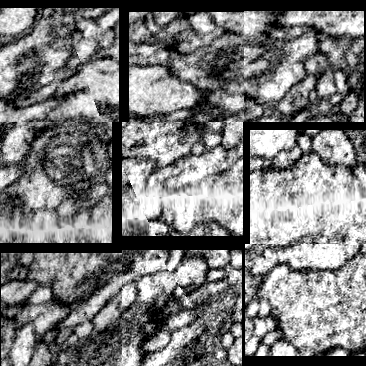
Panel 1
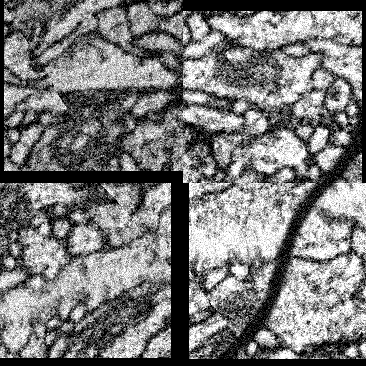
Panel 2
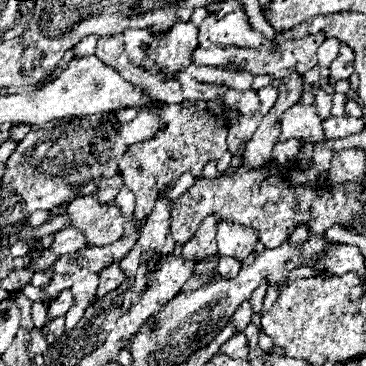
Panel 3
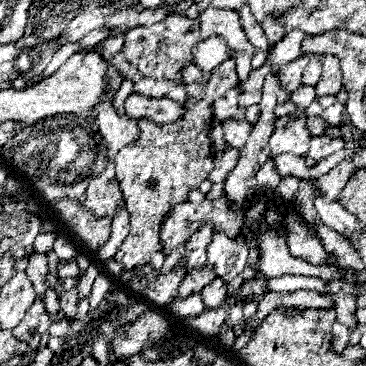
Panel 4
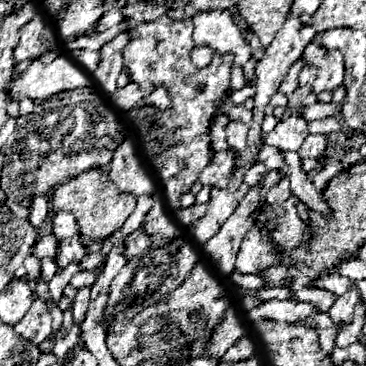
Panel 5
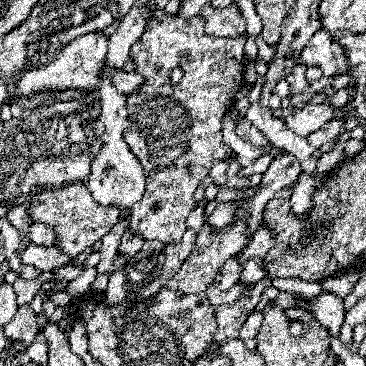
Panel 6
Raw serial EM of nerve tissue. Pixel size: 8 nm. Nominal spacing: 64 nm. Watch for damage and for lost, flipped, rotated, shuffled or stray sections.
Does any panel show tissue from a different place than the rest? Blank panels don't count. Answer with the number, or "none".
none

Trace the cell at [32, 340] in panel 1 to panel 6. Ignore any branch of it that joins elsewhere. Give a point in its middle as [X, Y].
[2, 308]

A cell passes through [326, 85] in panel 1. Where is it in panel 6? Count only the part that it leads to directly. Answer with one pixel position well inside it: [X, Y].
[320, 52]

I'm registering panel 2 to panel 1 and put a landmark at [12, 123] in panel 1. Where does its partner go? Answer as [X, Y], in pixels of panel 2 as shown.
[32, 116]

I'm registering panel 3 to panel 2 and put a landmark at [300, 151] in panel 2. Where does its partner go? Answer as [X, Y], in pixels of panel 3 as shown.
[309, 124]

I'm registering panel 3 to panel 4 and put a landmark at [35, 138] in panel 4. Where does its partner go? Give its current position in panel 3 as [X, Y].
[39, 139]

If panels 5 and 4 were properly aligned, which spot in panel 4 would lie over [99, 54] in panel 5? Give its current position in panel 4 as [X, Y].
[102, 57]

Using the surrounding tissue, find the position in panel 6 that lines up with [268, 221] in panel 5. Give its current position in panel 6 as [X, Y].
[284, 209]

